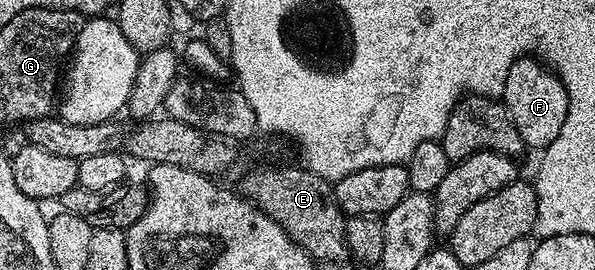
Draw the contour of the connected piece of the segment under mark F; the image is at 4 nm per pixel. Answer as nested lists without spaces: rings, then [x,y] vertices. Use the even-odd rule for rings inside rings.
[[[531,55],[522,56],[510,66],[506,74],[506,82],[502,93],[502,102],[508,108],[514,126],[518,126],[518,134],[522,134],[522,142],[529,148],[543,150],[558,138],[568,113],[568,95],[566,86],[551,68]]]

